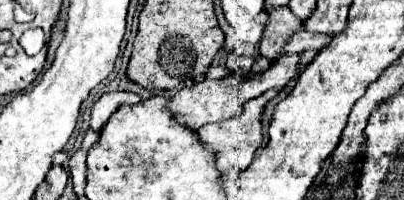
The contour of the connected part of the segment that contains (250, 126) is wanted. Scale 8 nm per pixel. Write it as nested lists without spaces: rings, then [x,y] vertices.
[[[268,90],[262,96],[258,96],[256,100],[250,100],[246,104],[246,108],[242,110],[240,116],[230,118],[230,120],[222,120],[222,122],[212,122],[206,124],[198,130],[198,136],[204,144],[208,144],[214,152],[216,152],[216,166],[220,170],[220,174],[226,174],[230,168],[236,170],[244,170],[248,168],[248,164],[254,160],[254,152],[258,150],[258,146],[262,144],[262,112],[264,106],[268,104],[268,100],[272,100],[274,96],[278,96],[282,90]]]

